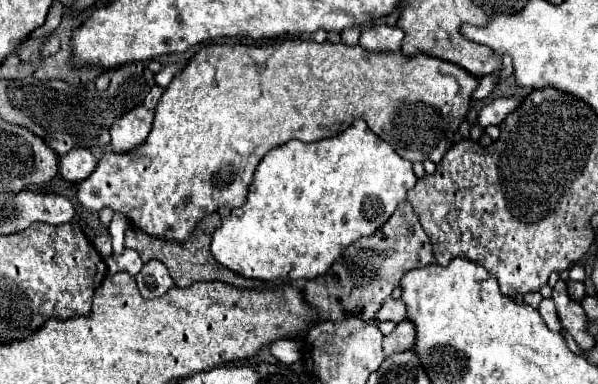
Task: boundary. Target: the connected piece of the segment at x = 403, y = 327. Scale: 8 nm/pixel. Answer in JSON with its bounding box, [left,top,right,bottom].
[384,318,414,356]

